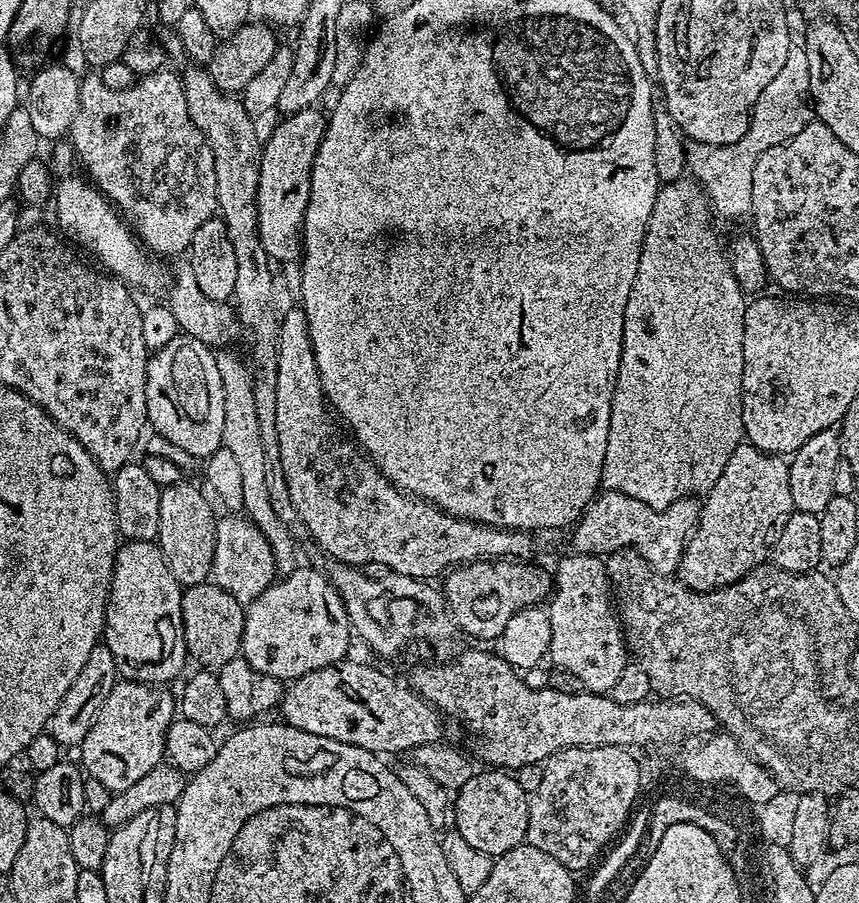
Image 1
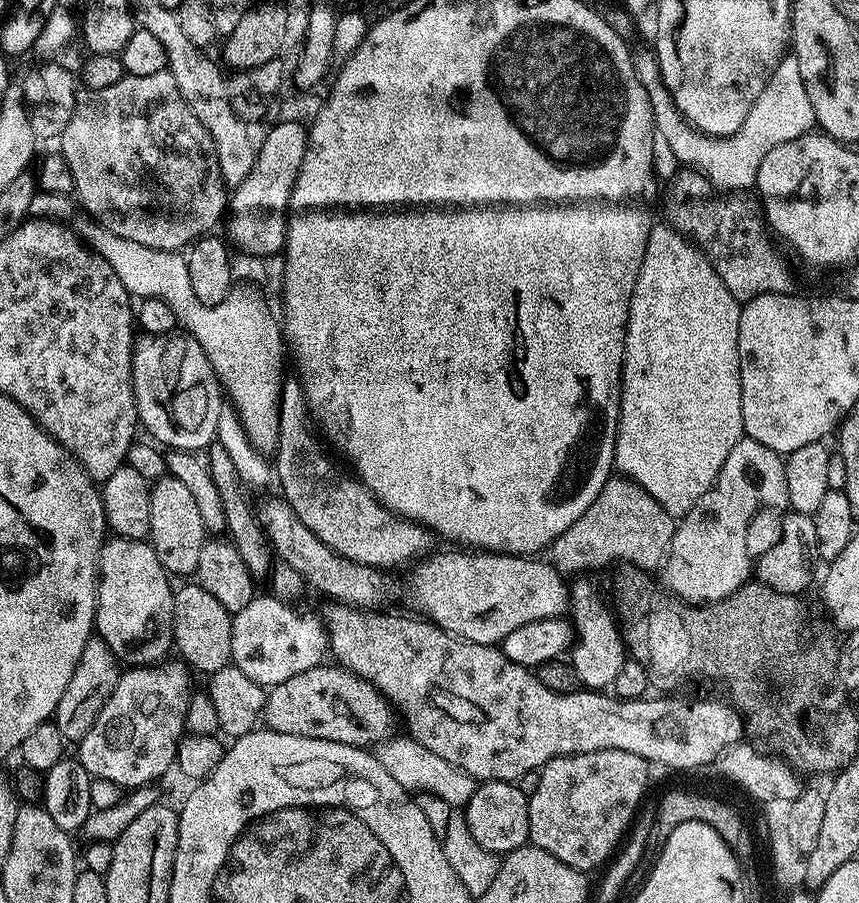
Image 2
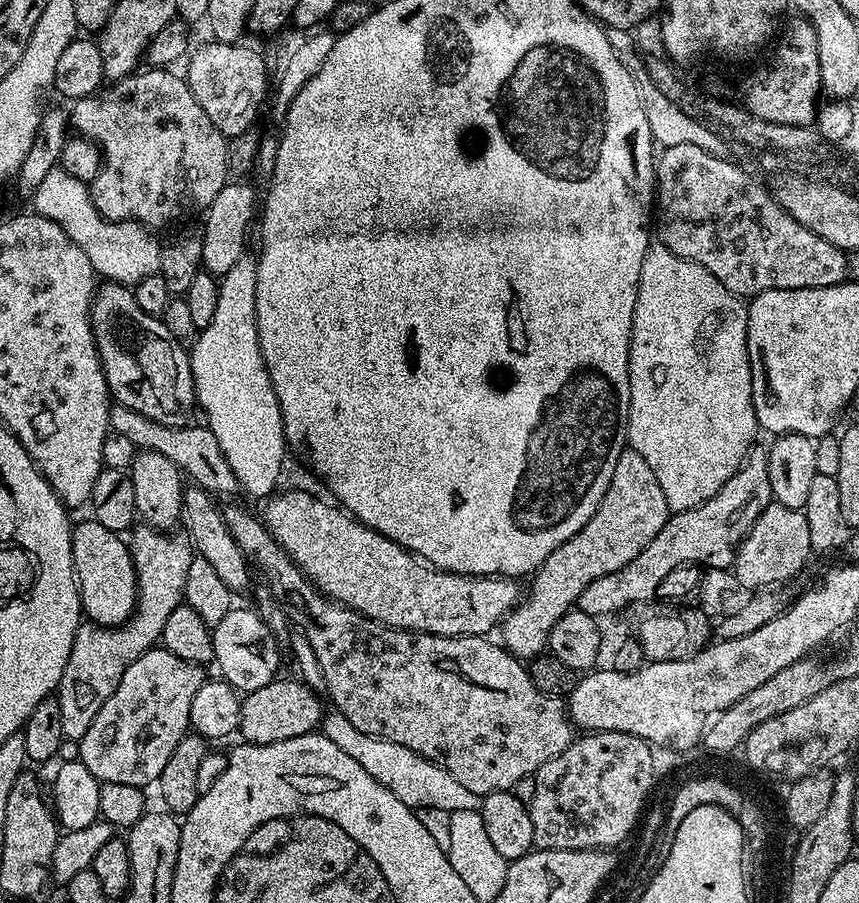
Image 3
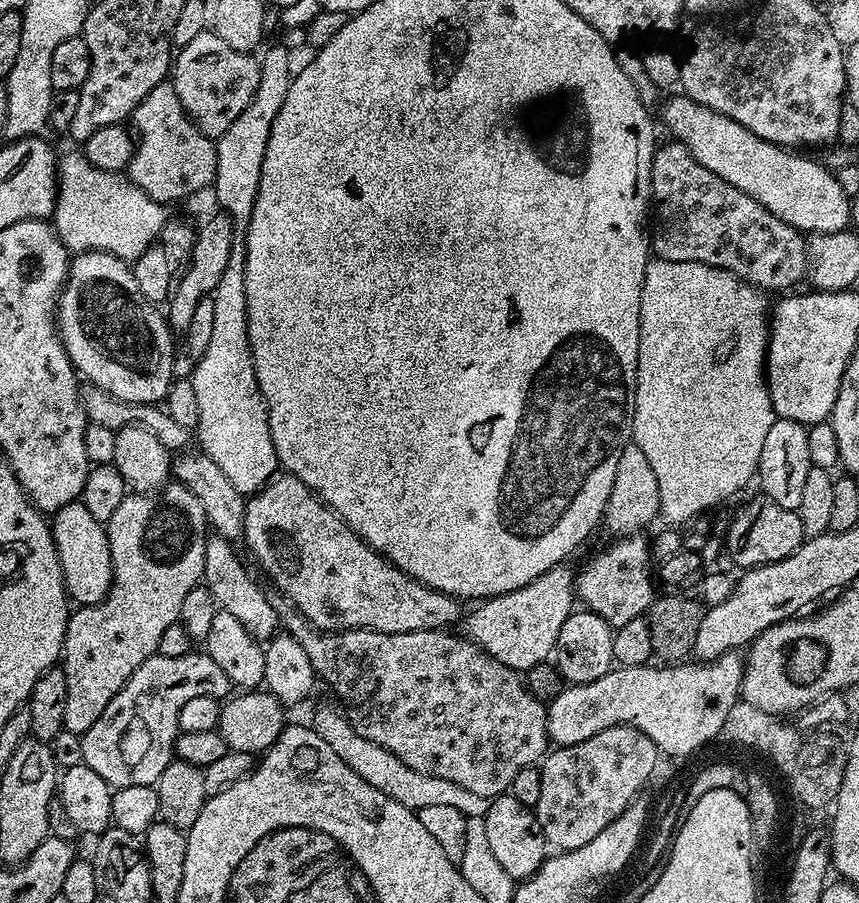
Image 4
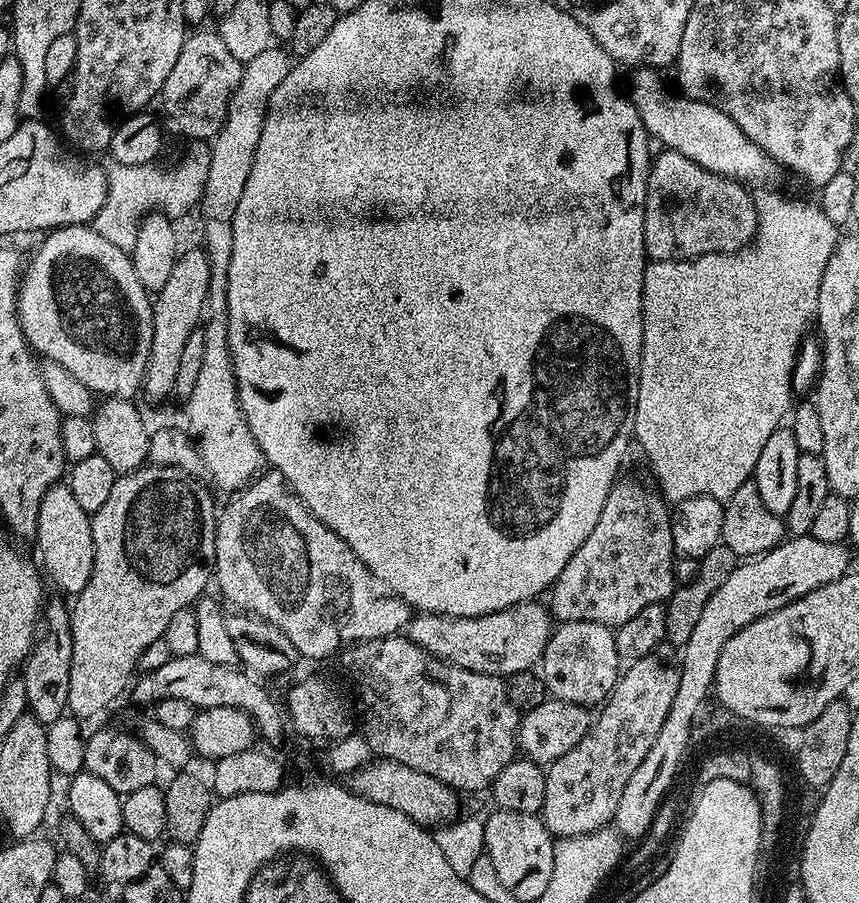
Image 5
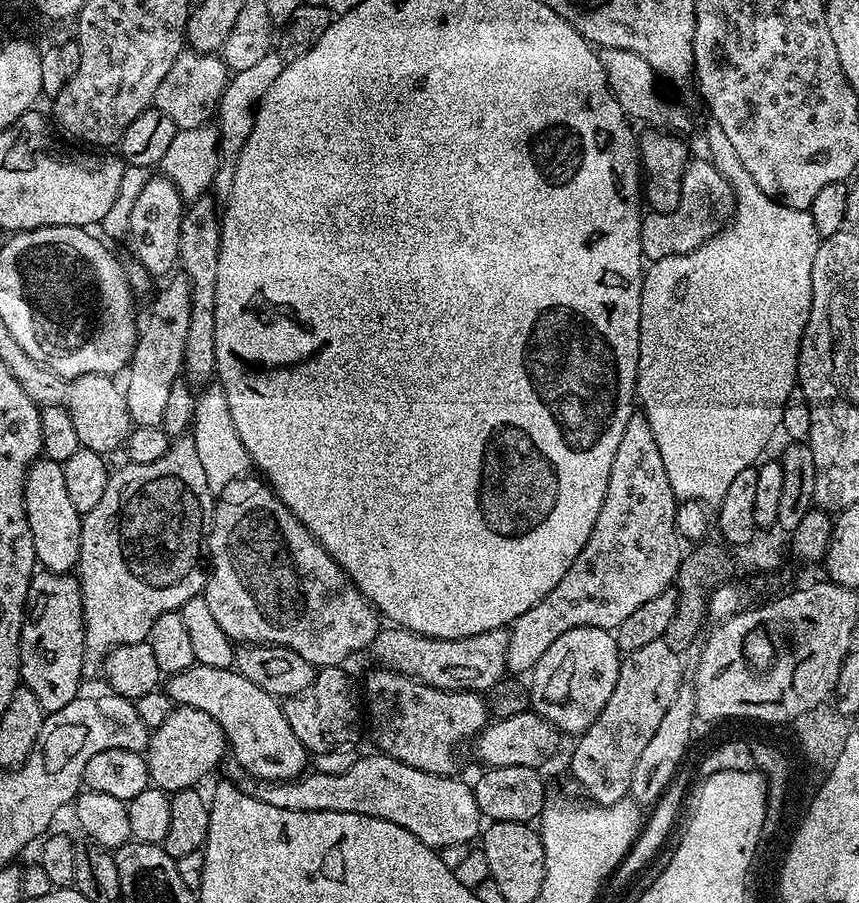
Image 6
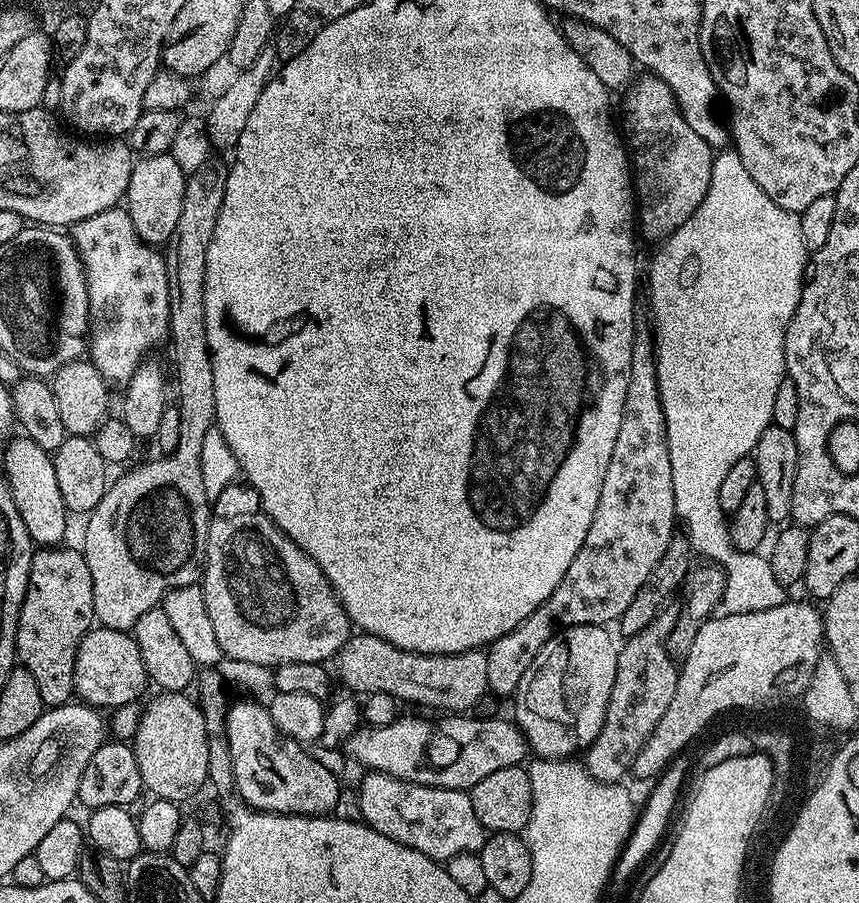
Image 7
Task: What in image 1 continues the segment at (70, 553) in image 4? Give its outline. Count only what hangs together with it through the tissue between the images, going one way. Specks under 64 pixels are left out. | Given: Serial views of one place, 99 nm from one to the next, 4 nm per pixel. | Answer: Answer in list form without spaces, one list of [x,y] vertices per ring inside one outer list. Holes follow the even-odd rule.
[[[130,540],[117,547],[102,642],[110,650],[116,671],[123,679],[168,686],[183,670],[184,663],[189,663],[182,630],[183,593],[184,588],[170,574],[170,566],[166,566],[159,543]]]

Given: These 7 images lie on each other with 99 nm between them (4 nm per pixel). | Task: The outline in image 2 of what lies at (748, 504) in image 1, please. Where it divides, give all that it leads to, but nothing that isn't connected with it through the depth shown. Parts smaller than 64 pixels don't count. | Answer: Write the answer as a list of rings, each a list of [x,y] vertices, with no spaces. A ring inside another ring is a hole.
[[[741,437],[738,443],[734,444],[734,448],[730,450],[730,453],[726,456],[725,462],[722,464],[722,470],[719,471],[719,478],[712,485],[712,488],[706,492],[694,504],[684,517],[679,519],[679,522],[675,525],[672,531],[671,542],[668,544],[668,551],[660,566],[662,570],[660,576],[662,578],[661,585],[669,588],[673,595],[676,595],[679,599],[685,603],[703,605],[714,604],[730,598],[738,591],[741,586],[749,581],[754,561],[759,559],[762,553],[770,548],[778,540],[781,534],[781,520],[785,515],[788,508],[788,491],[785,484],[785,470],[783,457],[776,451],[770,450],[769,447],[763,446],[762,443],[756,439],[750,439],[748,437]]]

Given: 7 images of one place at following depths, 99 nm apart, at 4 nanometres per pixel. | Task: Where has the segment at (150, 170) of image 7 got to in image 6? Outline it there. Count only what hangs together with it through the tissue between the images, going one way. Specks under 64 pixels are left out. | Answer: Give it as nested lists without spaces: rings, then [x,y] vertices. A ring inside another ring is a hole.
[[[163,174],[149,175],[146,186],[142,186],[139,191],[130,210],[128,236],[130,241],[132,240],[132,256],[136,259],[133,261],[143,268],[149,277],[167,277],[173,271],[171,268],[177,267],[180,259],[180,227],[185,207],[186,201],[180,196],[174,182]]]

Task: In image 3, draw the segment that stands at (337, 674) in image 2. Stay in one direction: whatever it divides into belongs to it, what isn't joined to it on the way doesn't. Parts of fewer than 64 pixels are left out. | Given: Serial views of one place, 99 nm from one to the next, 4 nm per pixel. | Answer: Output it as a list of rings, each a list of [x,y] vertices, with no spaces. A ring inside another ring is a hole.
[[[299,678],[272,680],[262,686],[262,690],[254,690],[241,699],[239,739],[250,744],[269,744],[315,732],[322,724],[320,699],[318,693],[312,688],[307,688]]]

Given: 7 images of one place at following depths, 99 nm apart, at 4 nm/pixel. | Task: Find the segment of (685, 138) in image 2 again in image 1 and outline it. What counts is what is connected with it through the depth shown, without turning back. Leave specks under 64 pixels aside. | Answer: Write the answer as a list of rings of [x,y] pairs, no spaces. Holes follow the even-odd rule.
[[[752,112],[746,134],[734,143],[712,144],[687,141],[685,143],[685,164],[687,173],[704,189],[712,210],[728,220],[744,221],[753,208],[754,166],[757,160],[772,146],[780,145],[798,134],[796,112],[792,112],[792,124],[788,124],[788,112]]]

